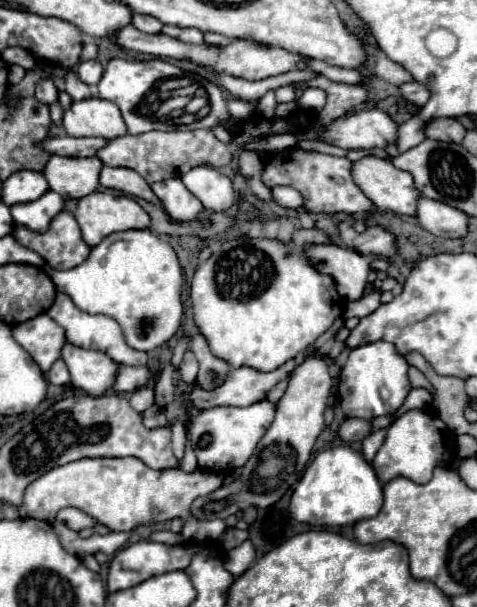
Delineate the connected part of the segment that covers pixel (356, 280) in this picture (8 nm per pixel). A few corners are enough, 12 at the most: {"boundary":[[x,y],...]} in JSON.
{"boundary":[[335,244],[303,248],[311,266],[335,280],[337,292],[359,300],[369,258]]}

